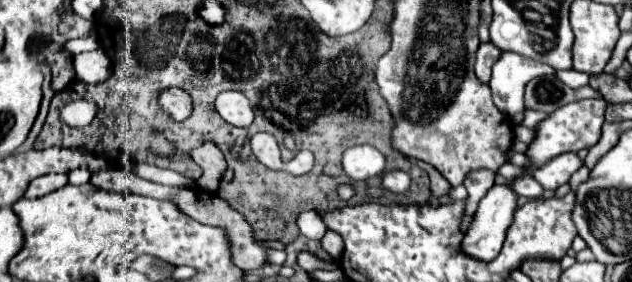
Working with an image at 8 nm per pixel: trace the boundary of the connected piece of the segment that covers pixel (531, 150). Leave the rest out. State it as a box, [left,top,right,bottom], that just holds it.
[521,99,605,177]

